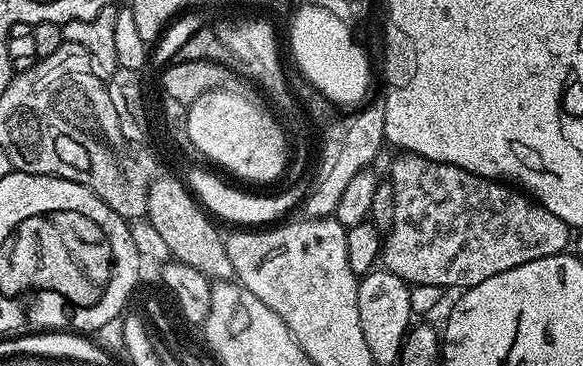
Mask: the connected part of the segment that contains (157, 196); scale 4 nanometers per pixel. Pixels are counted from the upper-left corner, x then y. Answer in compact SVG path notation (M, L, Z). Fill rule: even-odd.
M174 176L160 177L150 183L146 218L160 232L164 244L168 244L171 255L177 261L202 272L211 280L234 278L232 260L228 260L226 239L213 226L211 215L200 205L198 199Z

